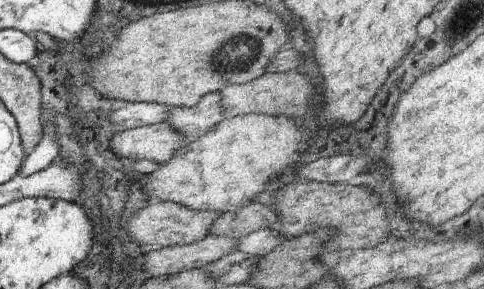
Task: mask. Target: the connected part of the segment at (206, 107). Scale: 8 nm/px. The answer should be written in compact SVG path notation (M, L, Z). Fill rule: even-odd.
M215 91L204 96L195 106L172 108L166 122L178 134L196 139L211 132L224 119L226 116L223 104L220 104L220 94Z

